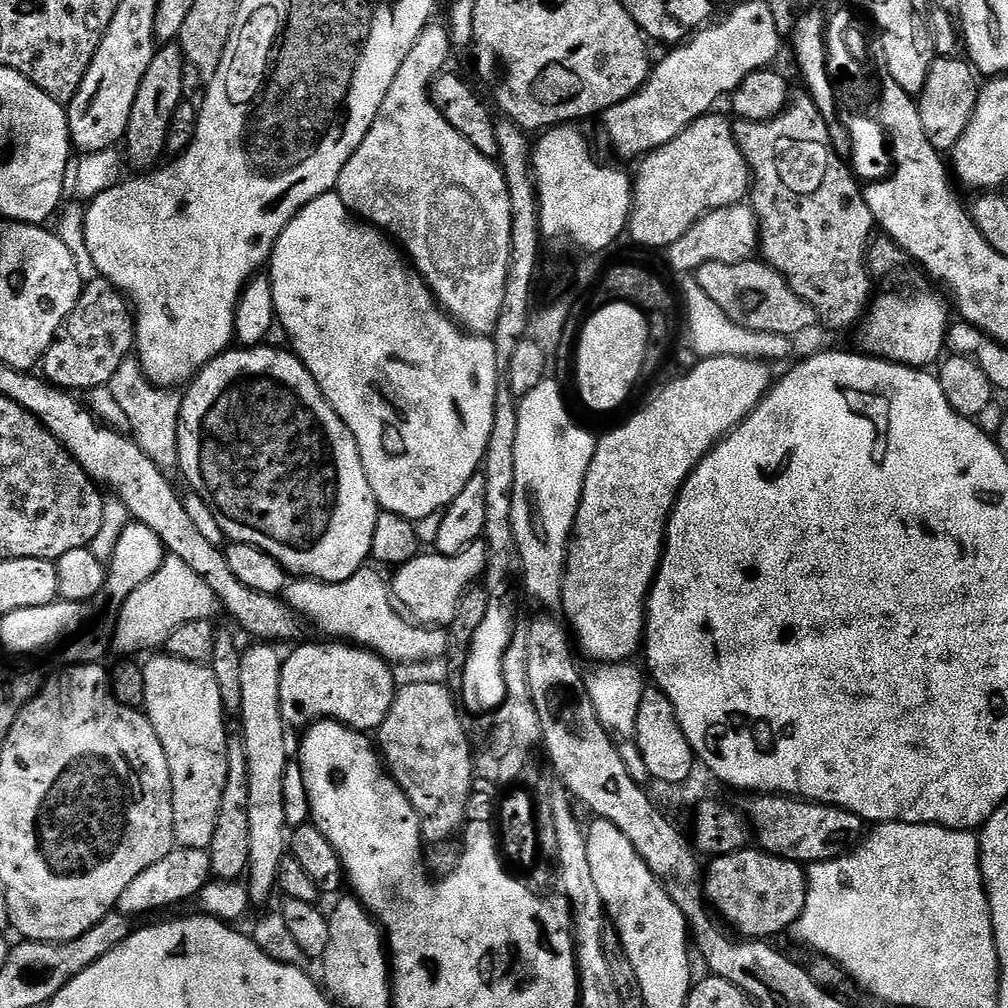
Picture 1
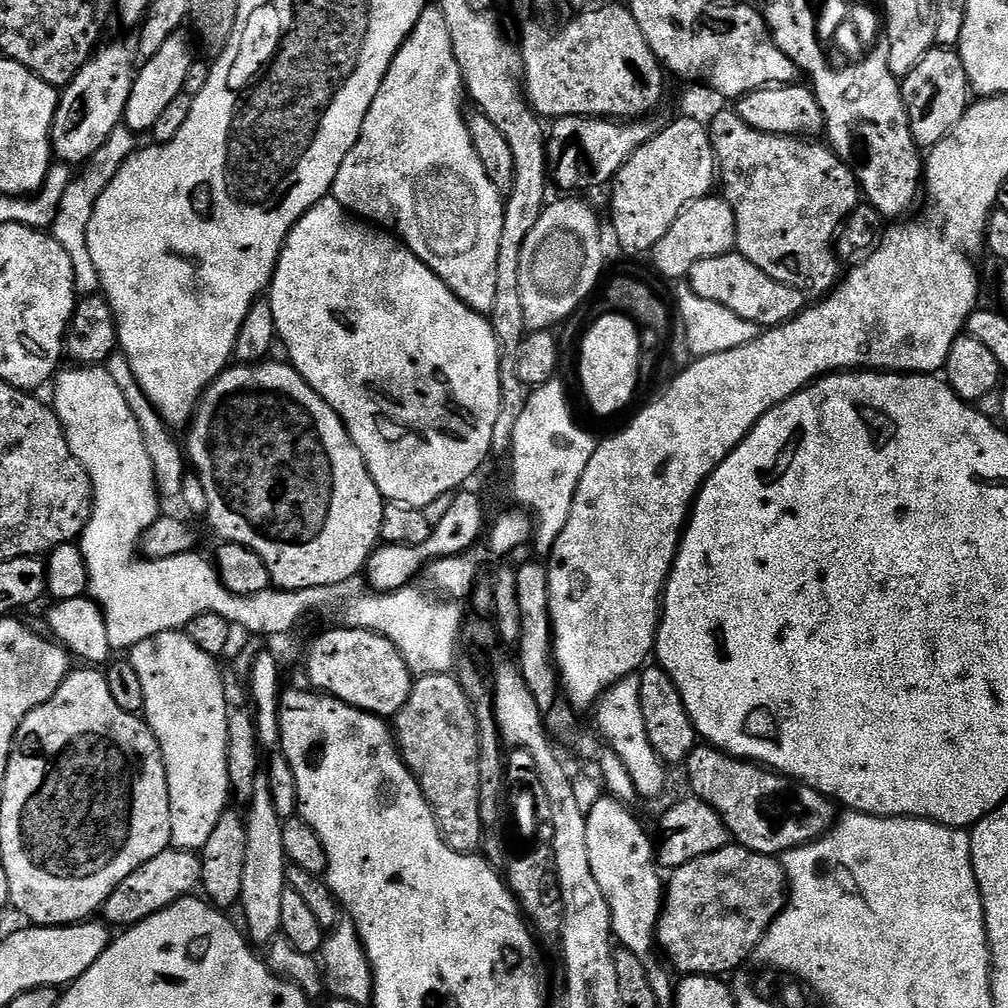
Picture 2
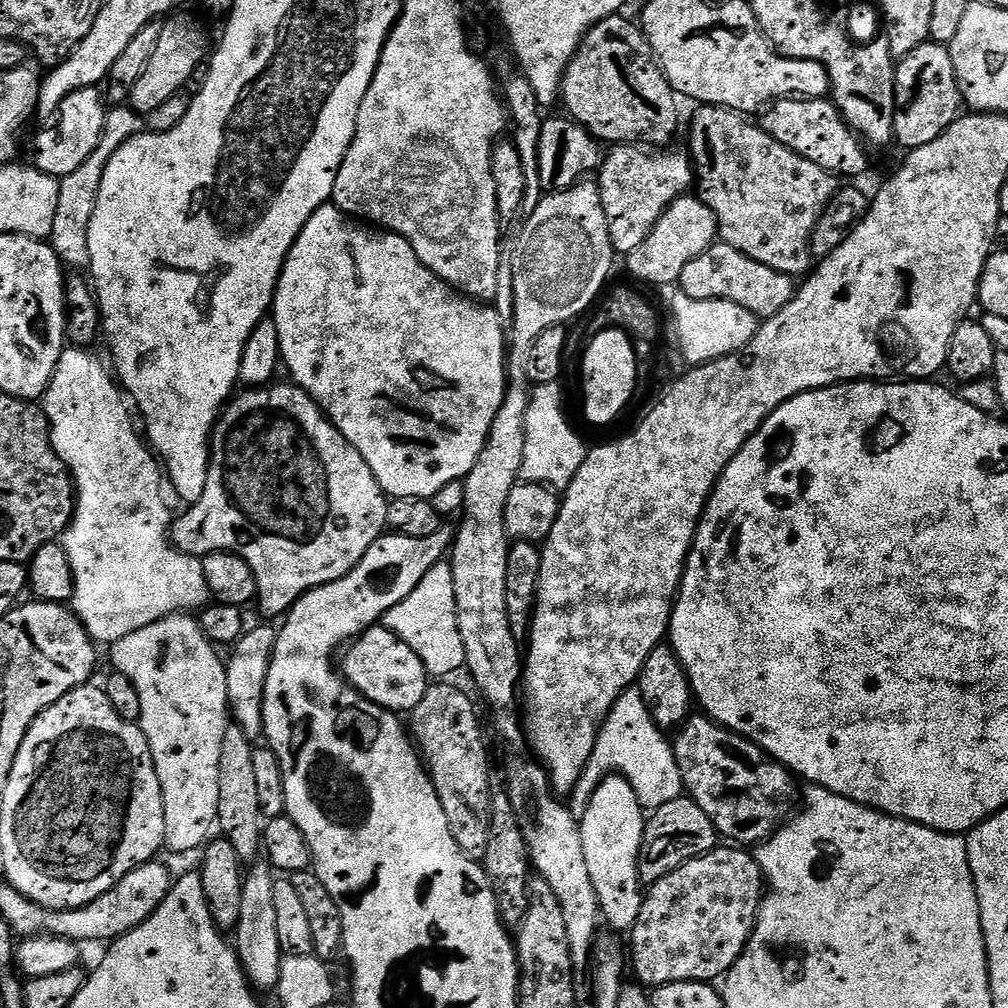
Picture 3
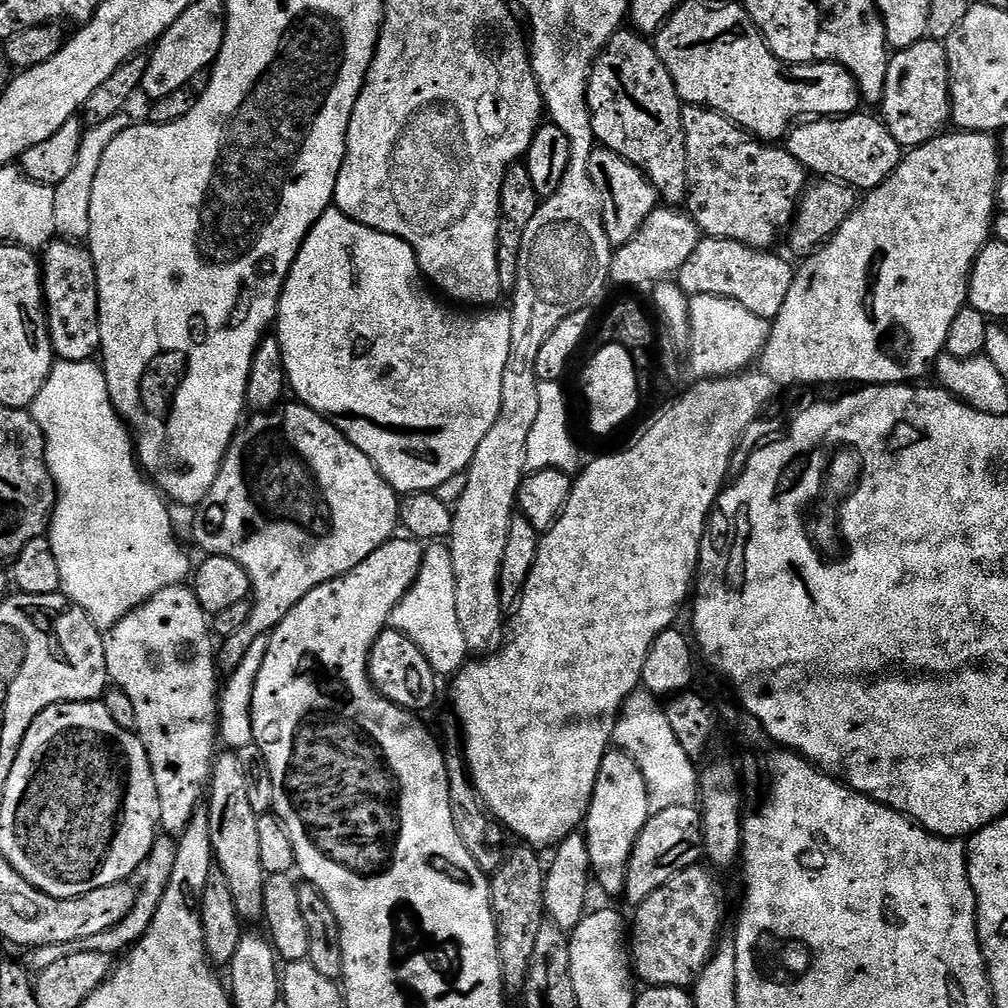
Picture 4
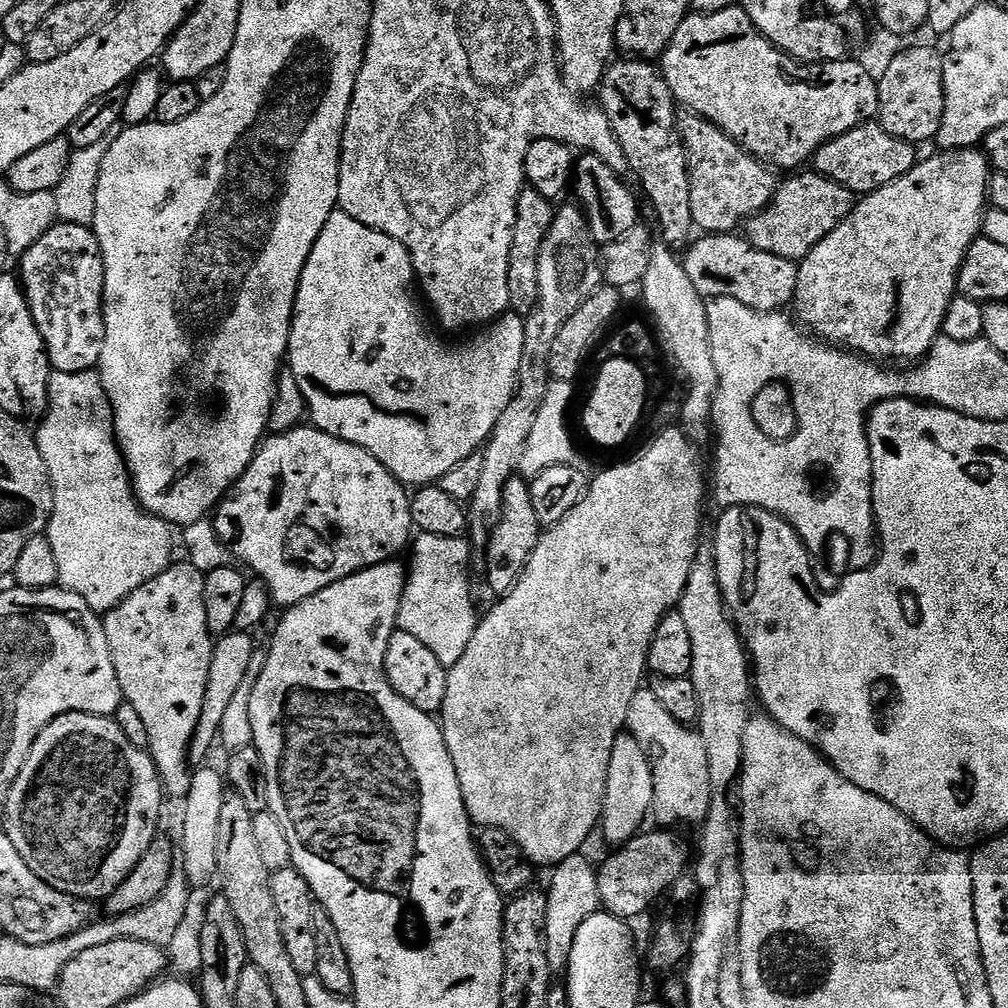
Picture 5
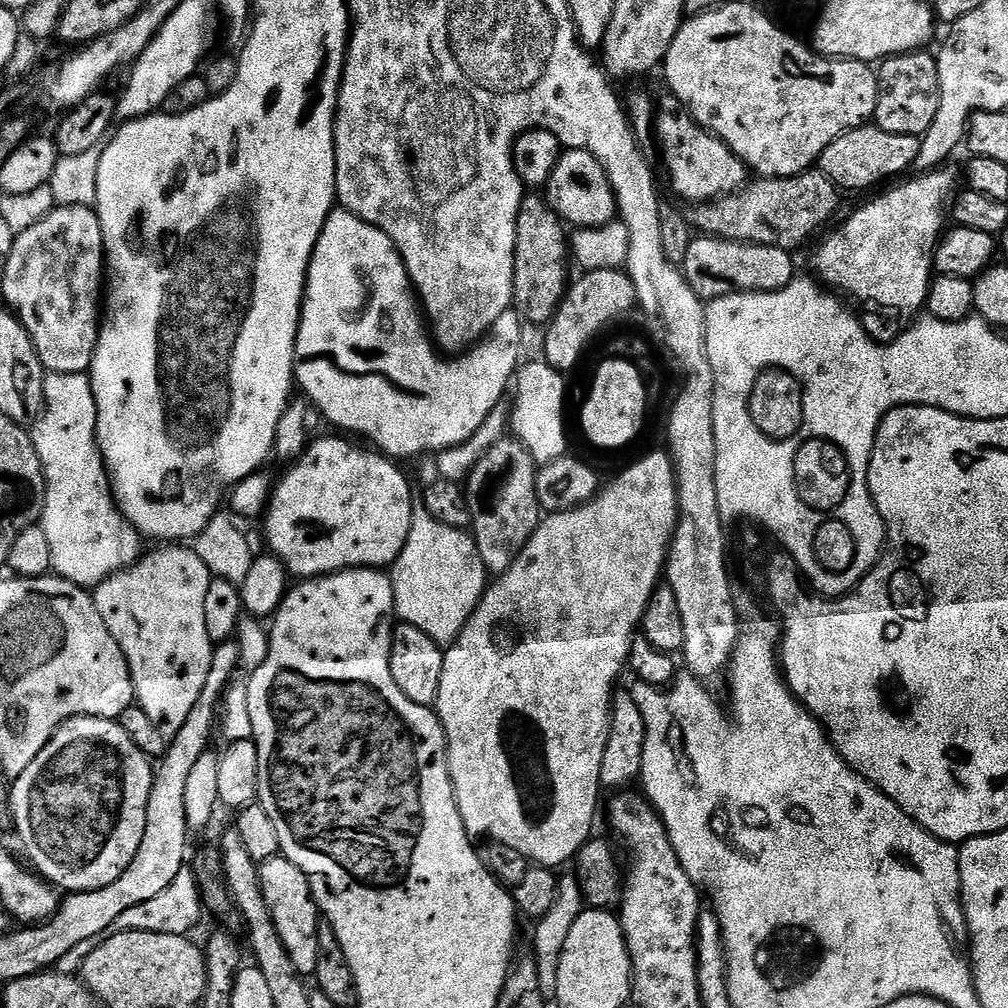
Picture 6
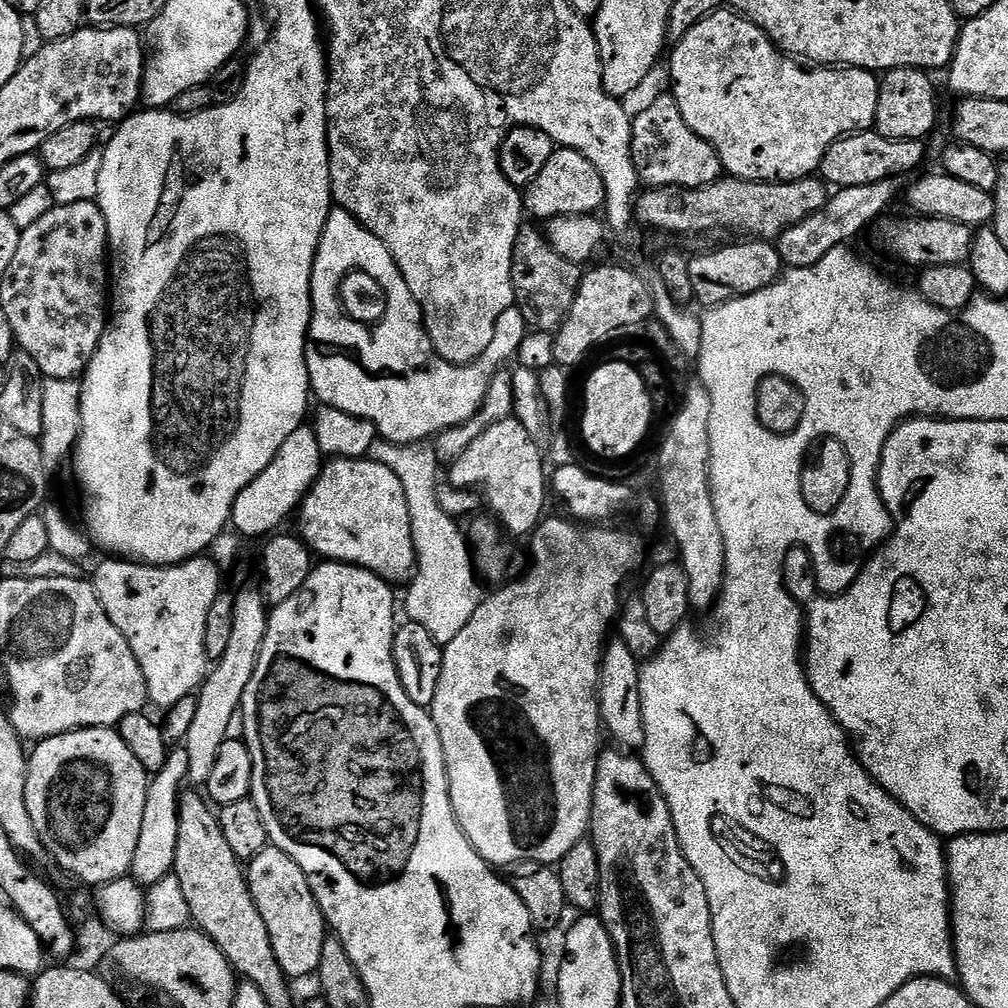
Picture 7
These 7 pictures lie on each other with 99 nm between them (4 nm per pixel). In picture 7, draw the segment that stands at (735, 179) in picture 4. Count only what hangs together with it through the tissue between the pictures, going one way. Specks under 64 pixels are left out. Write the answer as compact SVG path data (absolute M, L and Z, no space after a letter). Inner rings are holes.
M670 94L658 97L632 116L632 157L641 185L650 188L710 186L722 176L718 154L686 126L686 118L682 118L682 110L678 110L678 102Z

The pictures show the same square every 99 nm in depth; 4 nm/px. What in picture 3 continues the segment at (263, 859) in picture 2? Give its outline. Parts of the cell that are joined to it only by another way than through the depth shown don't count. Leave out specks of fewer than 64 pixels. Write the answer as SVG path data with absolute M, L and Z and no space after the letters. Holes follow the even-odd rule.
M256 862L247 869L242 886L242 915L238 918L238 926L234 929L236 957L244 967L248 983L256 990L275 989L280 973L280 962L284 956L282 946L278 946L278 921L274 907L276 879L273 869L267 863Z

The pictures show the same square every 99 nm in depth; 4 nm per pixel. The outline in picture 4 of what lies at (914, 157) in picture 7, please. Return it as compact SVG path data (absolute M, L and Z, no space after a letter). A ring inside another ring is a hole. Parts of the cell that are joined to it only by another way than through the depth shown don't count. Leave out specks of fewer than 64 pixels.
M864 110L851 116L812 118L797 123L786 137L786 147L813 177L840 180L857 190L871 190L886 182L902 159L900 143L890 134L883 119L879 115L867 116Z

